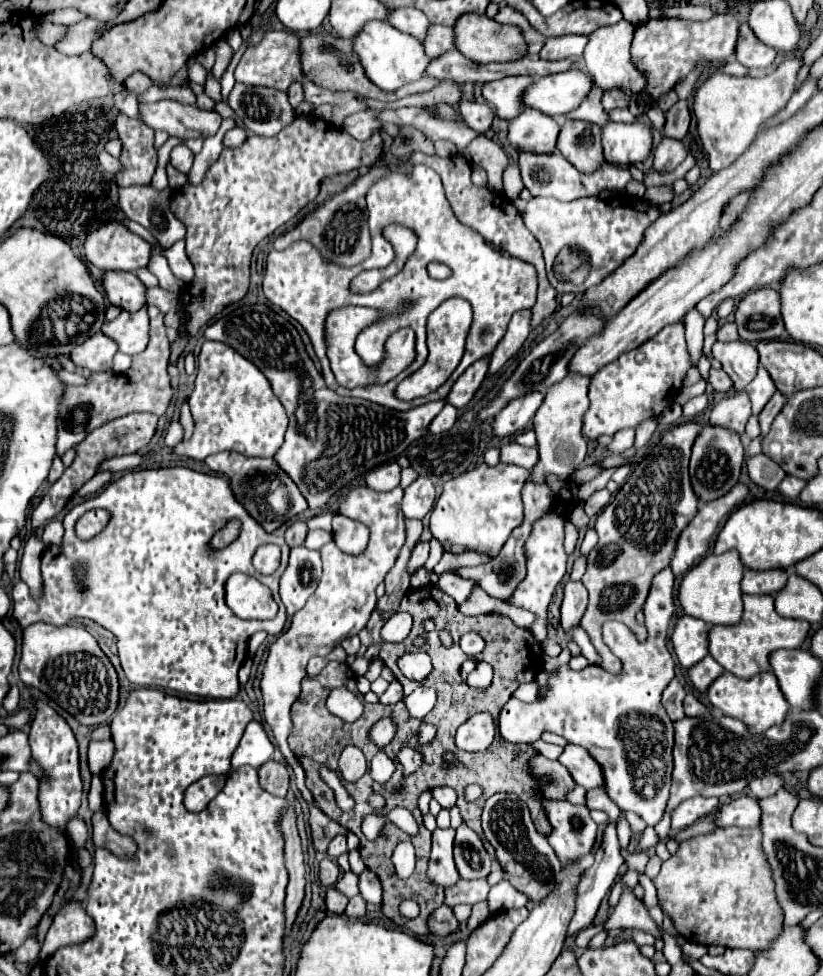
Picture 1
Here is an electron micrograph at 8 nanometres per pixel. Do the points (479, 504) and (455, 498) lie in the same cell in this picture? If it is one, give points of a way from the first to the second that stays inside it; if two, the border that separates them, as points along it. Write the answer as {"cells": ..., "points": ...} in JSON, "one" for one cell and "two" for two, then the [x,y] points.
{"cells":"one","points":[[467,503]]}

